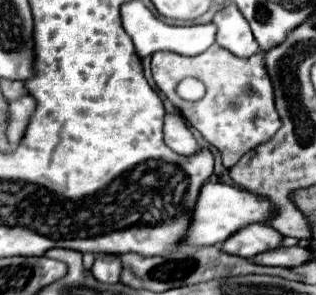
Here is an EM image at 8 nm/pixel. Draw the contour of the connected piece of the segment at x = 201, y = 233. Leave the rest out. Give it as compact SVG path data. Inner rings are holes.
M205 183L199 191L191 223L187 227L187 233L181 239L181 245L215 245L225 241L229 235L239 231L241 227L249 223L263 223L267 217L273 215L273 207L267 199L255 197L253 193L239 189L235 185L225 185L225 183Z

